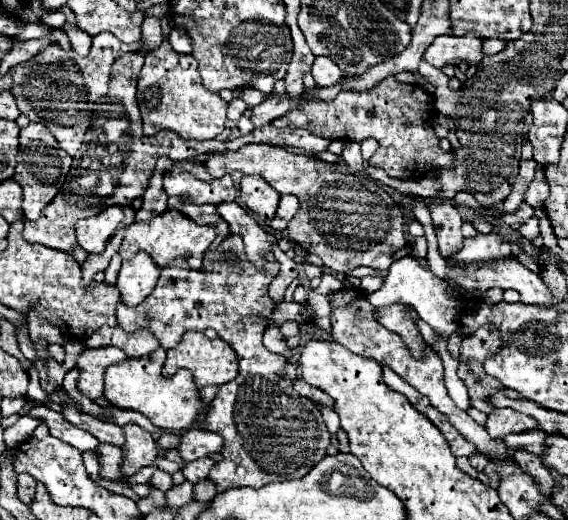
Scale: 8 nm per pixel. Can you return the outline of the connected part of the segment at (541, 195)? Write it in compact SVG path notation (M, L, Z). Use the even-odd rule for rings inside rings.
M537 167L537 173L535 173L523 201L529 203L531 207L541 207L547 197L549 197L549 185L545 179L545 171L543 171L543 167Z

